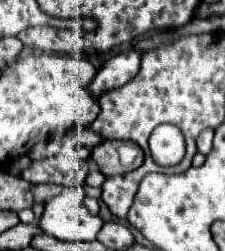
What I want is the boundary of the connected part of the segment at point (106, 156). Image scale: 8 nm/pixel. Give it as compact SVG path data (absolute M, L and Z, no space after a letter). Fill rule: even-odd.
M103 140L95 148L91 148L91 160L97 164L101 174L117 176L117 174L131 172L133 168L137 168L141 164L141 154L139 154L133 166L123 166L117 156L117 146L121 146L121 144L123 144L123 140Z

